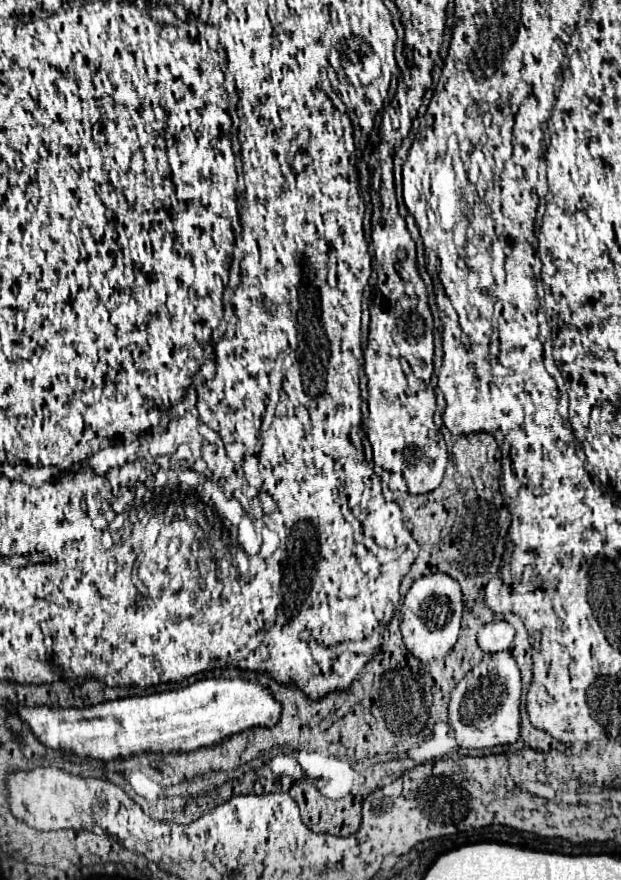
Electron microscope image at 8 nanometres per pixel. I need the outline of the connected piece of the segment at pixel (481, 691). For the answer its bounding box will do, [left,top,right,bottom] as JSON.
[449,652,521,748]

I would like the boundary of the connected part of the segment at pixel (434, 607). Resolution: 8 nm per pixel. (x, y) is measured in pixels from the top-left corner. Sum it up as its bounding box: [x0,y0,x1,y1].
[399,572,463,662]

